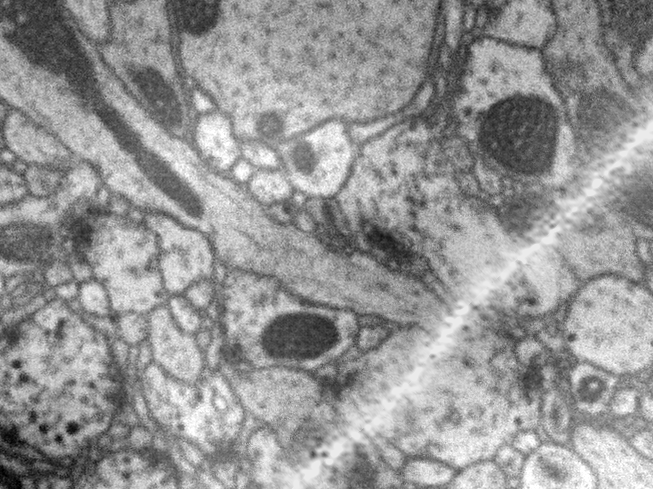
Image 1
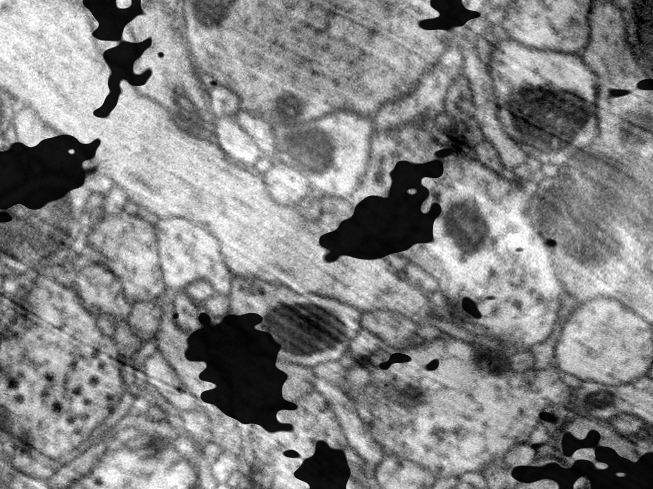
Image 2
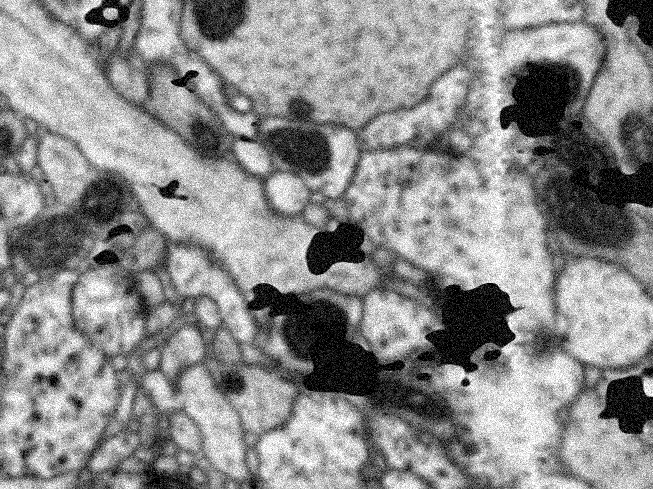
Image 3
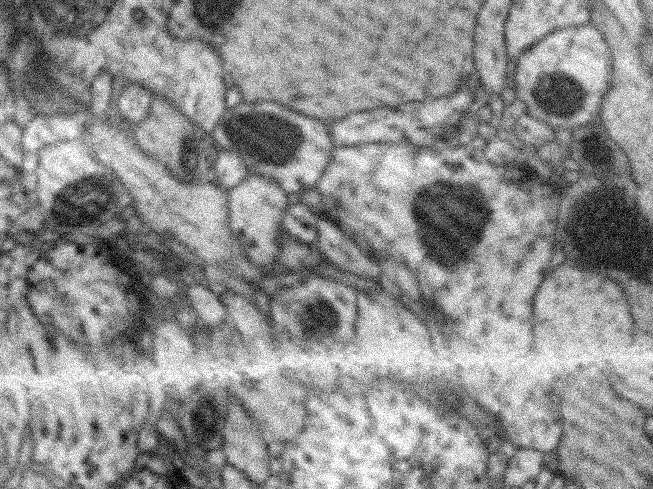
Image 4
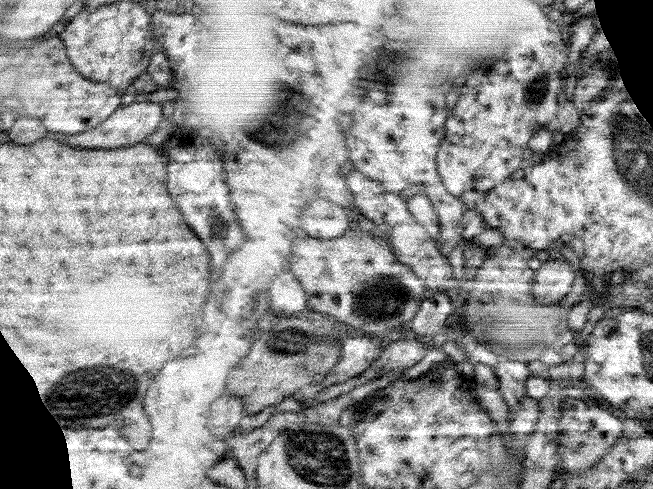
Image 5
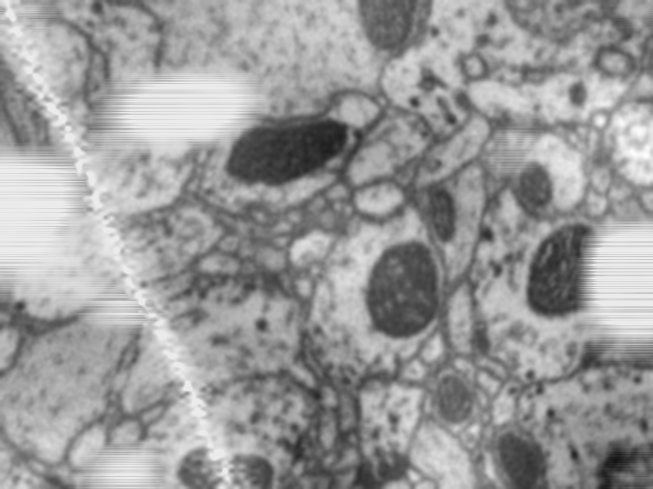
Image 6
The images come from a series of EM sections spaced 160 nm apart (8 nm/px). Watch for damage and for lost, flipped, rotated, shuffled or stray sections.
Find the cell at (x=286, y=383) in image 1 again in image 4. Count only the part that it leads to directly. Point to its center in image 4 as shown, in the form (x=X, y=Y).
(x=277, y=407)

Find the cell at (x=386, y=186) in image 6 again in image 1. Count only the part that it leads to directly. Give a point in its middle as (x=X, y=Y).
(x=215, y=139)

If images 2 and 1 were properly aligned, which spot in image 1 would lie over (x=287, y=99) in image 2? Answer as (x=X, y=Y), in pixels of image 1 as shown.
(x=282, y=108)

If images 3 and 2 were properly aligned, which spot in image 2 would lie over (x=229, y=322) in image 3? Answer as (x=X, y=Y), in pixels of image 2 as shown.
(x=225, y=306)

